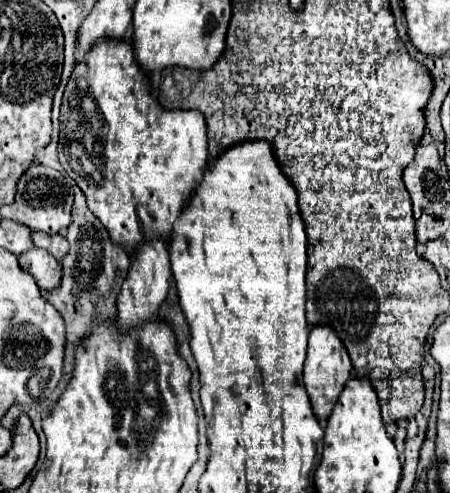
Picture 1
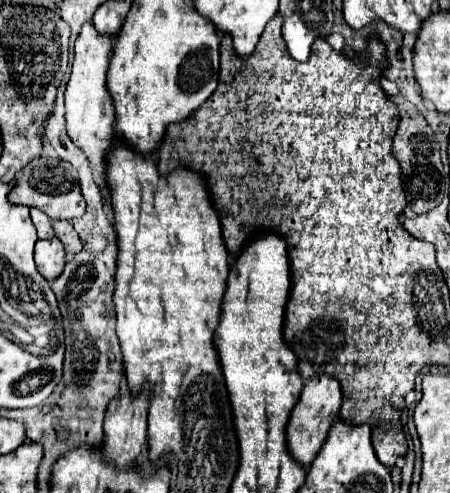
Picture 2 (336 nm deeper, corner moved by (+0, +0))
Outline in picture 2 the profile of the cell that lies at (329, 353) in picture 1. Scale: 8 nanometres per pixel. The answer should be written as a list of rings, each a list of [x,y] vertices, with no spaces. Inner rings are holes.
[[[319,374],[319,376],[313,376],[305,388],[303,388],[303,394],[297,402],[297,406],[293,408],[291,412],[291,418],[289,418],[289,424],[287,424],[287,442],[289,442],[289,452],[293,454],[293,458],[297,462],[301,462],[303,466],[309,466],[311,460],[317,456],[317,452],[321,450],[325,438],[327,438],[327,432],[331,428],[331,424],[339,418],[339,408],[341,408],[341,400],[343,400],[343,394],[341,394],[341,386],[339,382],[329,376],[329,374]]]

